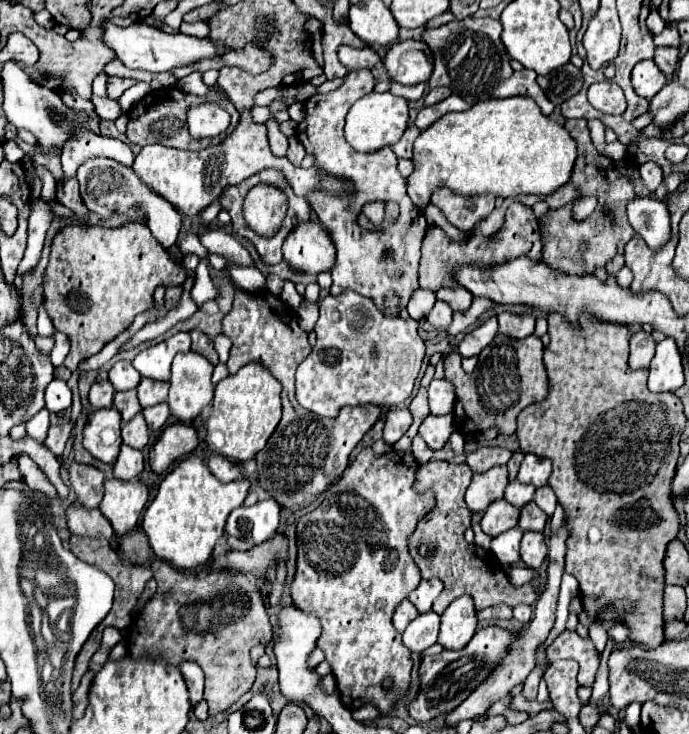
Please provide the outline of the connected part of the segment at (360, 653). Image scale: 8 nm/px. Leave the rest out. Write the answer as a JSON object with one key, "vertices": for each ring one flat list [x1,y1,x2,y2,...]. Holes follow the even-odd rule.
{"vertices":[[364,447,346,467,342,477,328,485,322,501,314,511,298,517,296,523,296,575,290,585,290,595,304,611,314,611,322,621,318,647,326,653,326,661,336,677,338,693,348,709,358,709,364,703,376,703,386,715,400,693,408,689,412,659,402,643,402,635,392,625,392,613,402,599,420,583,420,571,408,553,408,539,418,521,434,509,436,497,432,491,418,493,414,489,418,461,412,453,390,451,376,455,372,447],[392,677,394,689,384,691,382,679]]}

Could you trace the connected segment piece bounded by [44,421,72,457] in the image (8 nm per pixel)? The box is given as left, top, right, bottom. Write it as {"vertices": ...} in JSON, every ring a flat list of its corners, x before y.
{"vertices":[[68,421,64,425,52,425,48,429,48,435,44,439,44,445,48,449,52,449,52,453,56,457,62,457,62,451,64,451,64,445,66,445,66,439,68,439,70,429,72,429,72,421]]}

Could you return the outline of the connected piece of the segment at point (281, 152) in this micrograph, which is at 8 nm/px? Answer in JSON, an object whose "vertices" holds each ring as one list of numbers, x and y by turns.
{"vertices":[[273,119,268,120,265,124,268,131,267,136,272,153,274,153,276,157,284,157,286,151,288,151,288,139,286,139,286,135,282,134,279,124]]}

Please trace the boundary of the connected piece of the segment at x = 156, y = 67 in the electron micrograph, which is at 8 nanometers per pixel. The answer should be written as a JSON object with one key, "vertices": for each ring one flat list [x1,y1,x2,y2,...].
{"vertices":[[102,19,102,43,110,47,116,53,116,59,120,59,128,69,144,69,144,71,172,71,176,67,184,67,190,63,196,63,204,57,218,57,218,51,214,43,210,43,208,37,198,39,190,35,170,35,160,29,148,27,144,23,134,23,130,27,118,27,110,19]]}

